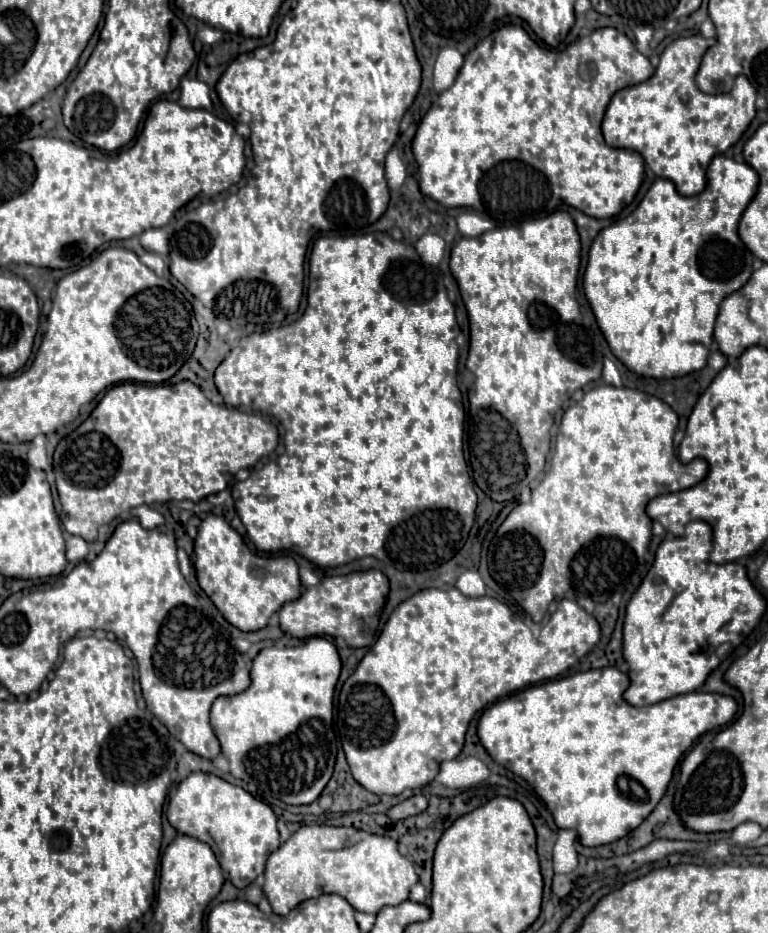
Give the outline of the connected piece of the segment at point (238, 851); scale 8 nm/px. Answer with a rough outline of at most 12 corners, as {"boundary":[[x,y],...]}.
{"boundary":[[192,772],[168,822],[206,842],[246,888],[280,846],[276,814],[216,774]]}

